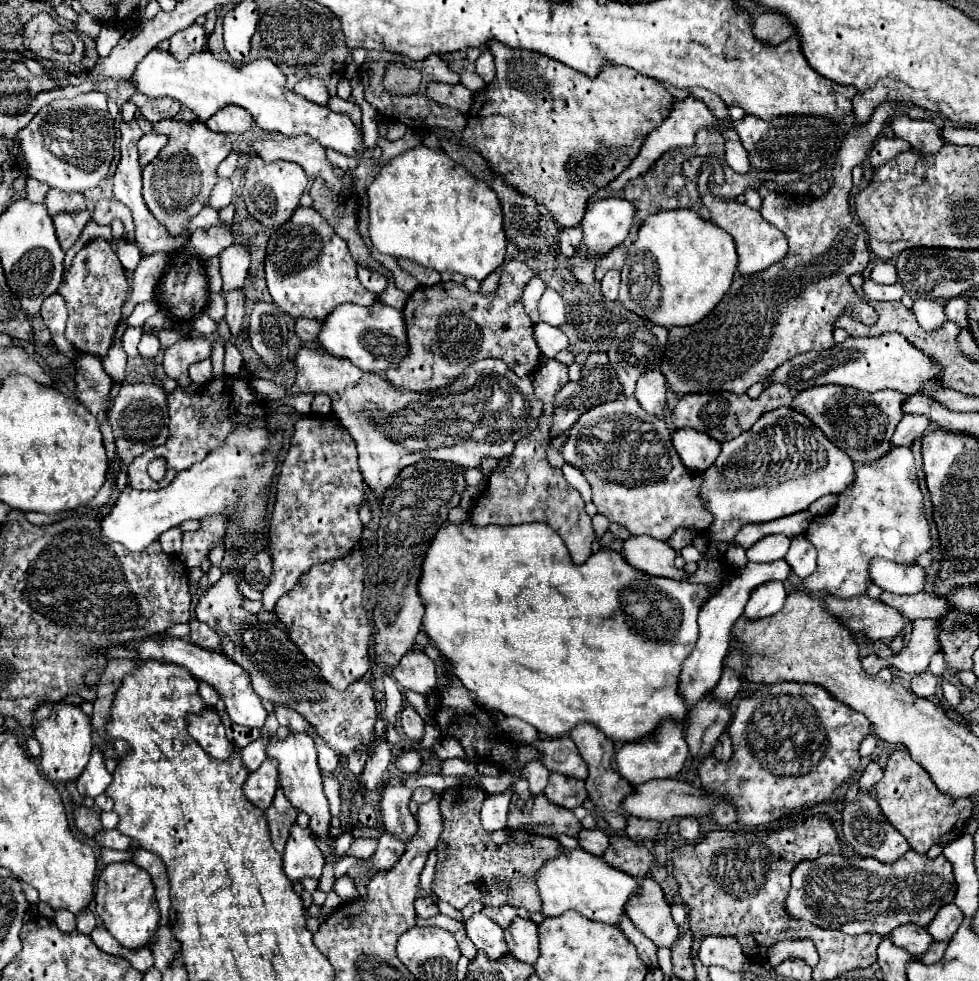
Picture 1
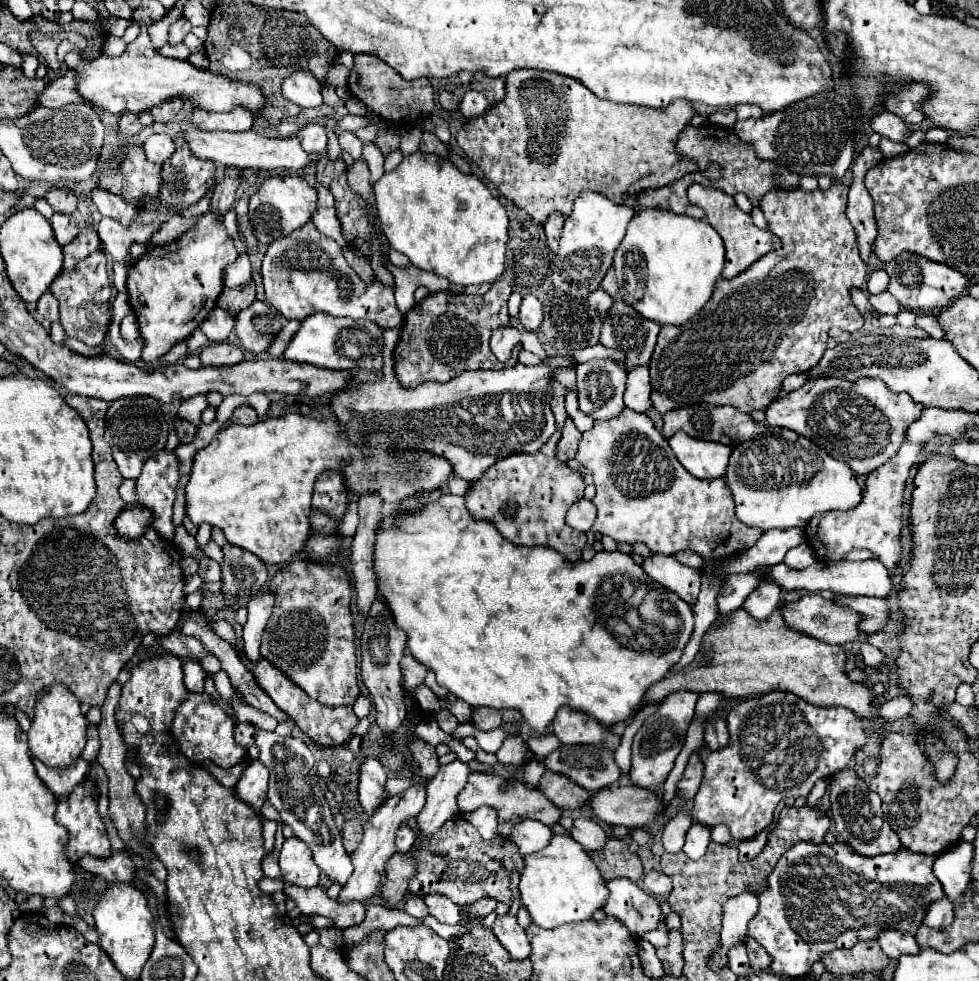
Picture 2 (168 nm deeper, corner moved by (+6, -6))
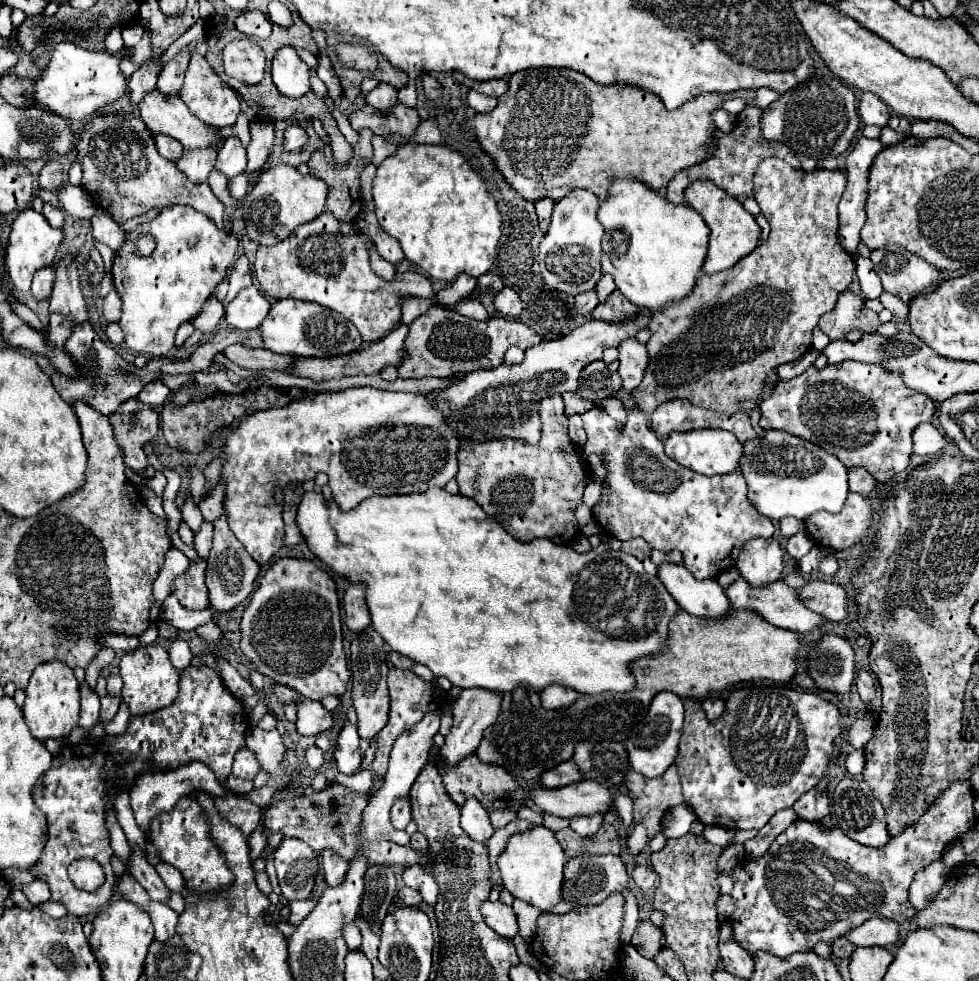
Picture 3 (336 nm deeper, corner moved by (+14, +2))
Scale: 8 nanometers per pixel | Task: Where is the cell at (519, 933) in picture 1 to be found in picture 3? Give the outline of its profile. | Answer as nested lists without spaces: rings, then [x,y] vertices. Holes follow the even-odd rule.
[[[500,900],[498,902],[482,902],[480,906],[480,912],[484,916],[484,922],[494,930],[498,932],[500,936],[506,936],[506,938],[514,938],[514,934],[518,932],[518,924],[516,924],[516,914],[510,906],[502,904]]]

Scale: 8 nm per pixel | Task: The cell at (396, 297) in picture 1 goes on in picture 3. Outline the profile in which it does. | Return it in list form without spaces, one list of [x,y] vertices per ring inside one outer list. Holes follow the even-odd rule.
[[[363,128],[359,131],[360,139],[358,144],[352,148],[354,154],[352,158],[346,162],[346,164],[338,164],[332,156],[332,148],[330,146],[324,146],[316,152],[312,152],[310,160],[308,160],[308,166],[310,166],[310,174],[316,176],[316,178],[322,178],[326,184],[328,184],[328,200],[326,200],[326,208],[340,220],[340,222],[352,222],[358,218],[360,210],[362,210],[362,202],[360,198],[356,196],[356,192],[360,192],[360,173],[372,160],[373,149],[370,140],[374,133],[368,129]]]

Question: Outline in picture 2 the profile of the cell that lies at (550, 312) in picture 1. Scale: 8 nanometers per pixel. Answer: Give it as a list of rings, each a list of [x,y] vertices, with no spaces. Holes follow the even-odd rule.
[[[532,294],[524,296],[522,306],[520,306],[520,322],[522,322],[522,326],[526,330],[530,330],[530,332],[536,332],[540,328],[542,320],[544,320],[542,302],[536,296],[532,296]]]

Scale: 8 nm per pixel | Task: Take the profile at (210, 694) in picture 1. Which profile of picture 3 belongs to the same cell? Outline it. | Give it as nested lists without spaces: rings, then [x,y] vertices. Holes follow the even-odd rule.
[[[180,638],[172,640],[172,644],[168,646],[168,654],[170,654],[170,662],[176,670],[184,670],[186,666],[190,666],[192,654],[190,654],[190,648],[184,640],[180,640]]]

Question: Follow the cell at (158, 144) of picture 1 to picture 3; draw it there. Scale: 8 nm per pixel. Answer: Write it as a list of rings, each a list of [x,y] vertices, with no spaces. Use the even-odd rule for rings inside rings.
[[[158,134],[158,136],[154,136],[154,140],[158,146],[158,152],[170,162],[176,162],[184,152],[184,146],[176,138],[170,138],[166,134]]]

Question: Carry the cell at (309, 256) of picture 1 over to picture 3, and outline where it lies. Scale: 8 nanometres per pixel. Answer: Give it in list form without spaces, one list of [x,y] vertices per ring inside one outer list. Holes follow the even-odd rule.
[[[322,212],[316,220],[298,226],[284,242],[260,246],[256,252],[256,278],[268,298],[310,300],[340,312],[358,328],[366,344],[384,338],[400,324],[404,298],[432,298],[430,280],[414,270],[396,272],[394,280],[380,278],[370,266],[372,238],[366,234],[344,236],[332,212]]]

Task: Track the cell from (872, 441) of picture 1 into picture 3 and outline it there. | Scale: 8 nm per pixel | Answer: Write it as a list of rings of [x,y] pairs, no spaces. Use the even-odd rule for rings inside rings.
[[[844,360],[842,364],[826,366],[824,370],[812,366],[792,380],[780,380],[772,394],[760,402],[760,410],[762,430],[782,430],[822,446],[824,450],[838,456],[846,468],[864,466],[878,482],[892,480],[898,472],[908,468],[912,456],[912,432],[922,422],[932,424],[936,416],[936,404],[930,402],[926,394],[906,388],[900,374],[888,372],[878,364],[864,364],[854,360]]]

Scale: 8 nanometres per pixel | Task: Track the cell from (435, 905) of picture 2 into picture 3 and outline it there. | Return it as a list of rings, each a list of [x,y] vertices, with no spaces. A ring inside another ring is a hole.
[[[412,864],[412,866],[406,866],[404,872],[402,872],[402,880],[406,886],[418,890],[424,898],[424,902],[428,904],[434,904],[438,900],[438,886],[434,882],[434,876],[430,874],[428,868],[424,866],[418,866],[418,864]]]

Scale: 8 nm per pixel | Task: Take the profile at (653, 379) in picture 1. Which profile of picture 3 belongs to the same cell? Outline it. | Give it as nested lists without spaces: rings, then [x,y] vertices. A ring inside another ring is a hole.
[[[628,338],[626,342],[620,342],[618,352],[620,352],[618,374],[622,376],[624,390],[630,392],[630,390],[634,390],[634,386],[638,386],[642,382],[650,356],[646,352],[646,344],[640,344],[636,338]]]

